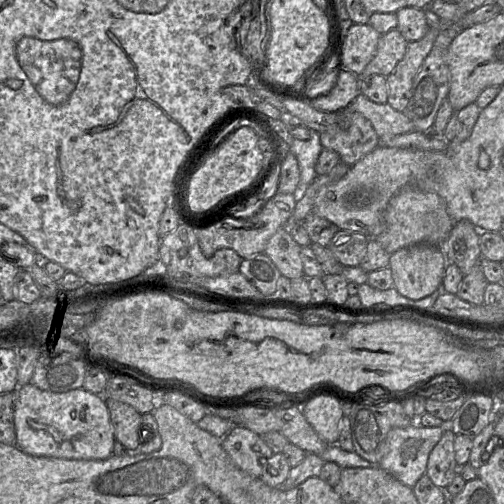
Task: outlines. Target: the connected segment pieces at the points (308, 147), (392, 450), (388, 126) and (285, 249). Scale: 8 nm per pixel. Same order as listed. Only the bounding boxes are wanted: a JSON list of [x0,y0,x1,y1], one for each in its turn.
[[289,130,322,191],[376,422,450,488],[348,93,416,139],[264,228,304,280]]

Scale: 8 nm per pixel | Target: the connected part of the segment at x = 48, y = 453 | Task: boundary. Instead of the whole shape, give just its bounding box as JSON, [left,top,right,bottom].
[14,383,115,460]

